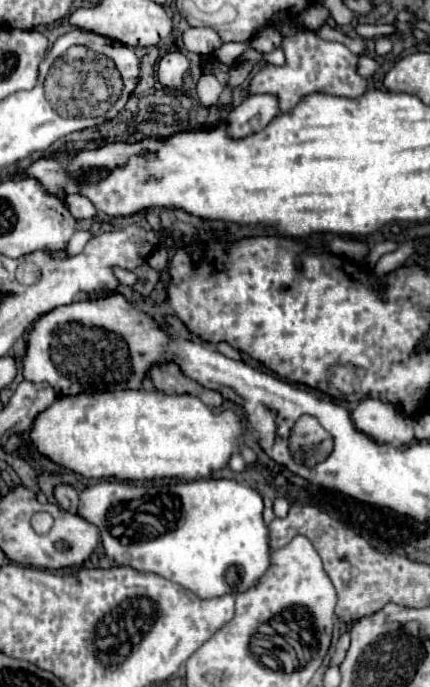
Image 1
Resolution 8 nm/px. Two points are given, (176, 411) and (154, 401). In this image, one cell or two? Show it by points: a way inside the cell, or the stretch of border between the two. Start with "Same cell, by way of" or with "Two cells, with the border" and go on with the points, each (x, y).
Same cell, by way of (161, 421)

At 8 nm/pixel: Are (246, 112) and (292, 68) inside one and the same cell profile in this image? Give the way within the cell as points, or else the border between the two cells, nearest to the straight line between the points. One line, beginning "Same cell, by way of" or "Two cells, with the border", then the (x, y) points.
Two cells, with the border (250, 95), (269, 94), (275, 96), (277, 98), (279, 113)

